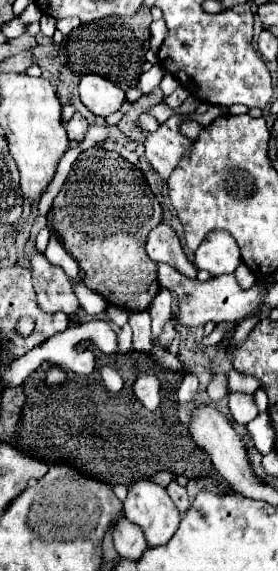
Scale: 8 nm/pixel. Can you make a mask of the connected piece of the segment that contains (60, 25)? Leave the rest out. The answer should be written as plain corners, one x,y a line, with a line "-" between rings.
65,18
56,22
56,29
58,29
64,36
68,36
74,28
80,26
81,21
79,18

